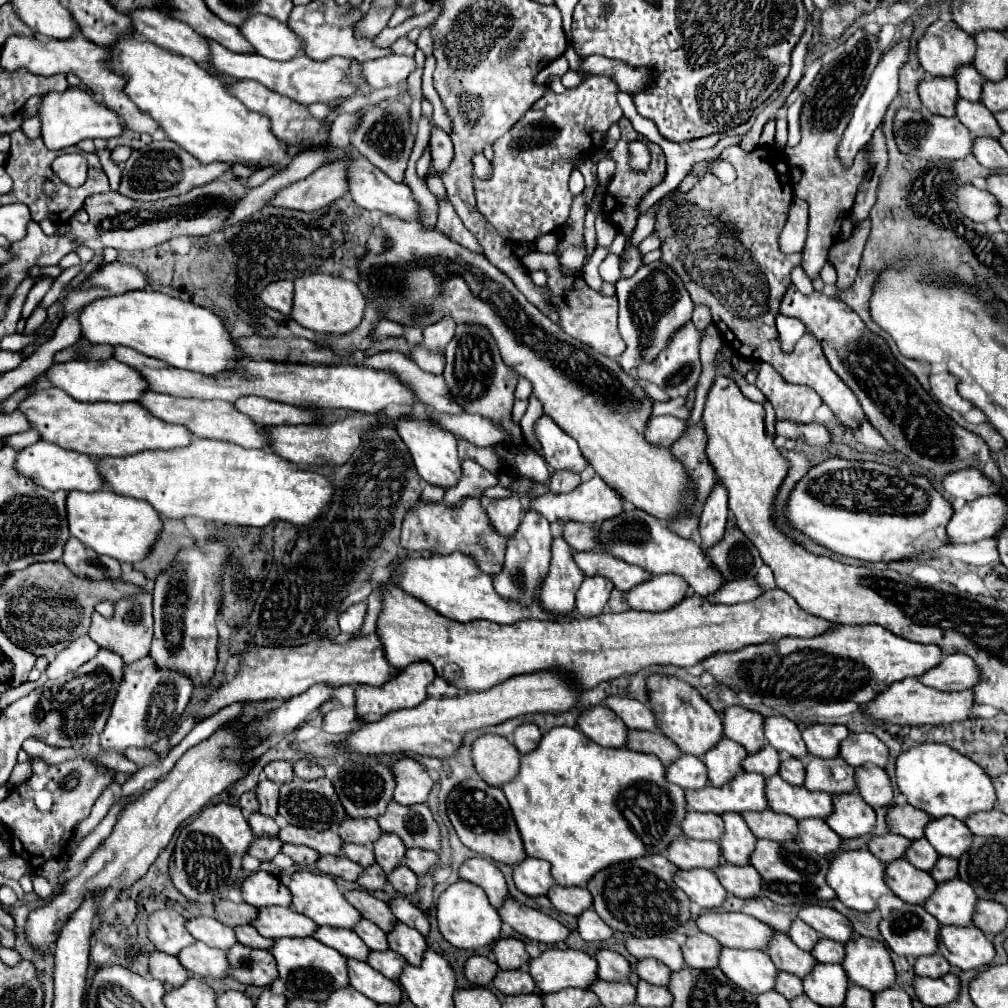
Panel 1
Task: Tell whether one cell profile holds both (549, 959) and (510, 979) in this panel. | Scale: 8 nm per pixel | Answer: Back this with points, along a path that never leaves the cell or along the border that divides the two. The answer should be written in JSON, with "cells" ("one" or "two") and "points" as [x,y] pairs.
{"cells":"two","points":[[527,969],[528,974],[532,976],[534,982],[536,983],[537,992]]}

